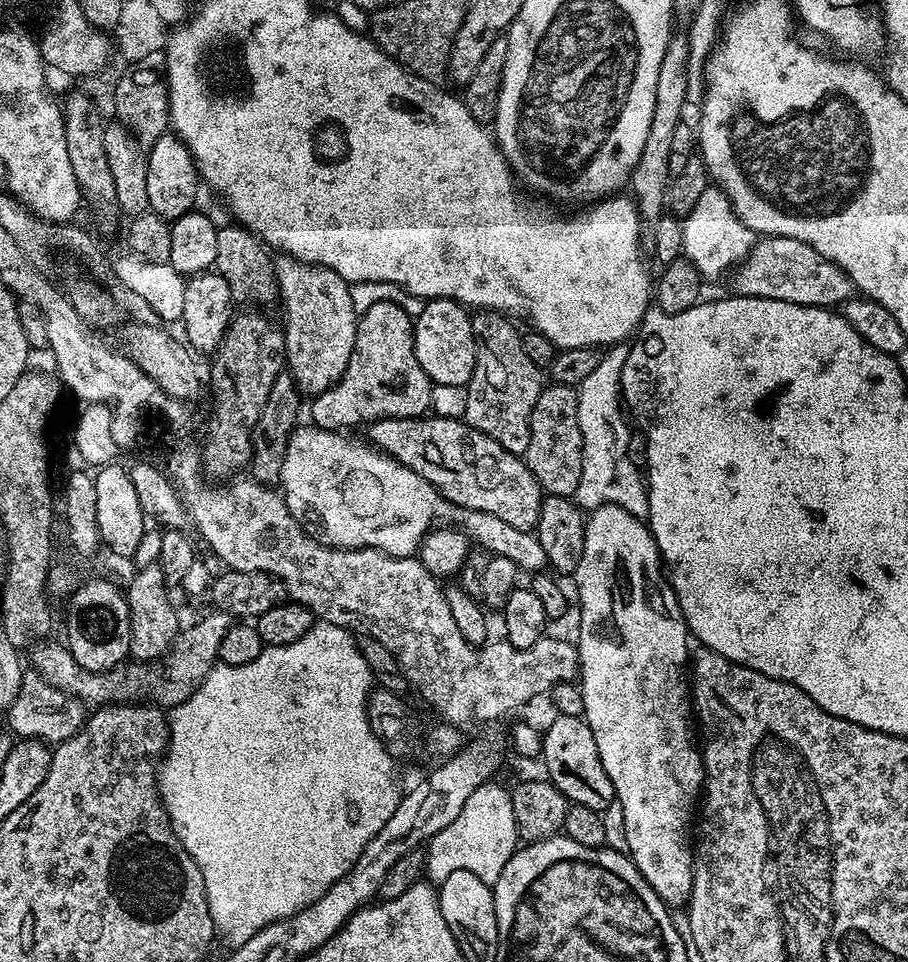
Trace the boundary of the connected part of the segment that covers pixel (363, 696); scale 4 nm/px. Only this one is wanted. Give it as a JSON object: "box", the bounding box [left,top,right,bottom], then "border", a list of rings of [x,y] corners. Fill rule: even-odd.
{"box":[158,622,394,945],"border":[[[316,622],[309,632],[302,635],[297,641],[290,642],[289,645],[265,647],[264,652],[258,654],[258,658],[254,658],[254,662],[246,662],[246,666],[226,666],[225,664],[217,663],[216,667],[210,670],[210,674],[206,674],[206,678],[194,690],[194,694],[190,694],[190,698],[186,698],[186,702],[177,704],[175,708],[167,713],[168,751],[164,753],[158,764],[160,798],[164,801],[164,808],[168,812],[174,834],[180,839],[182,846],[190,854],[190,858],[194,858],[198,870],[202,870],[204,889],[206,890],[206,898],[208,899],[208,909],[212,915],[213,929],[219,935],[221,932],[229,940],[229,945],[245,944],[260,928],[267,927],[268,924],[274,923],[275,920],[288,920],[291,916],[295,916],[297,912],[302,911],[303,908],[309,908],[314,901],[322,898],[322,894],[326,894],[326,890],[330,890],[332,884],[341,880],[352,869],[352,864],[355,863],[356,859],[360,857],[356,852],[356,812],[372,812],[372,784],[380,784],[380,768],[394,768],[394,757],[388,752],[388,747],[377,738],[374,730],[370,730],[368,697],[373,688],[372,672],[368,669],[366,658],[362,658],[360,645],[354,639],[353,633],[349,632],[346,628],[340,628],[337,624]]]}

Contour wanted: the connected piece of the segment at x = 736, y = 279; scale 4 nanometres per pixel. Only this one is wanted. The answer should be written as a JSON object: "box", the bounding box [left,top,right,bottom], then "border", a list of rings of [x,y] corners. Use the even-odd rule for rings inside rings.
{"box":[731,236,854,309],"border":[[[781,236],[757,239],[747,258],[731,273],[731,280],[731,291],[737,296],[770,298],[815,308],[831,309],[843,305],[854,294],[852,280],[840,267],[822,258],[806,242]]]}

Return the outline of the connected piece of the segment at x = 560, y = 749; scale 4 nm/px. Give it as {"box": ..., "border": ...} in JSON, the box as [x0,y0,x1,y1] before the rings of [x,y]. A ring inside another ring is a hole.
{"box":[542,715,616,813],"border":[[[557,715],[556,721],[547,729],[543,729],[542,763],[547,779],[572,804],[590,806],[596,812],[603,813],[604,808],[613,807],[616,791],[610,782],[610,774],[606,774],[606,766],[602,766],[602,758],[598,758],[598,742],[594,742],[594,734],[588,721],[580,716]]]}

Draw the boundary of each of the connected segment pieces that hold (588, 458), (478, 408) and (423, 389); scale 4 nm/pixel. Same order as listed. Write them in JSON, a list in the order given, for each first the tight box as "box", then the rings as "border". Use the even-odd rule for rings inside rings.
[{"box":[574,346,648,518],"border":[[[624,346],[605,351],[598,366],[594,366],[594,370],[590,370],[590,374],[586,374],[584,381],[576,388],[578,426],[582,430],[582,482],[578,482],[574,500],[584,510],[613,504],[644,518],[648,514],[646,480],[641,469],[630,462],[628,424],[624,421],[625,413],[622,411],[620,379],[627,357],[628,348]]]},{"box":[462,314,544,457],"border":[[[478,314],[472,319],[472,333],[475,338],[475,370],[468,381],[466,410],[462,417],[464,423],[477,428],[482,434],[494,438],[498,446],[502,446],[515,456],[523,457],[530,446],[530,414],[534,403],[538,400],[544,387],[543,371],[534,366],[522,349],[521,333],[513,326],[513,321],[502,314]]]},{"box":[311,302,434,432],"border":[[[378,302],[378,306],[370,306],[370,310],[366,310],[357,319],[354,350],[350,354],[350,362],[342,378],[330,390],[326,390],[321,396],[311,401],[311,423],[322,430],[339,432],[352,430],[348,428],[354,427],[355,424],[367,425],[374,420],[393,420],[411,416],[419,418],[425,415],[432,407],[434,385],[426,374],[426,370],[422,370],[416,357],[413,331],[413,317],[407,316],[394,302]]]}]

